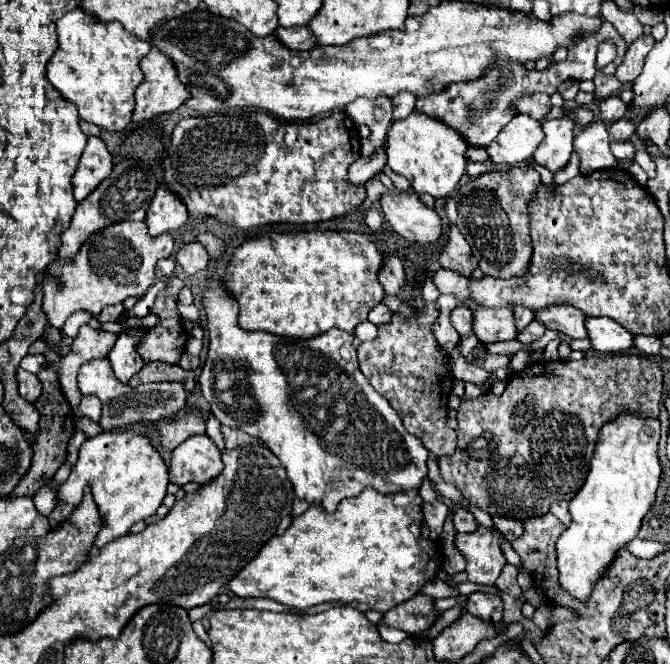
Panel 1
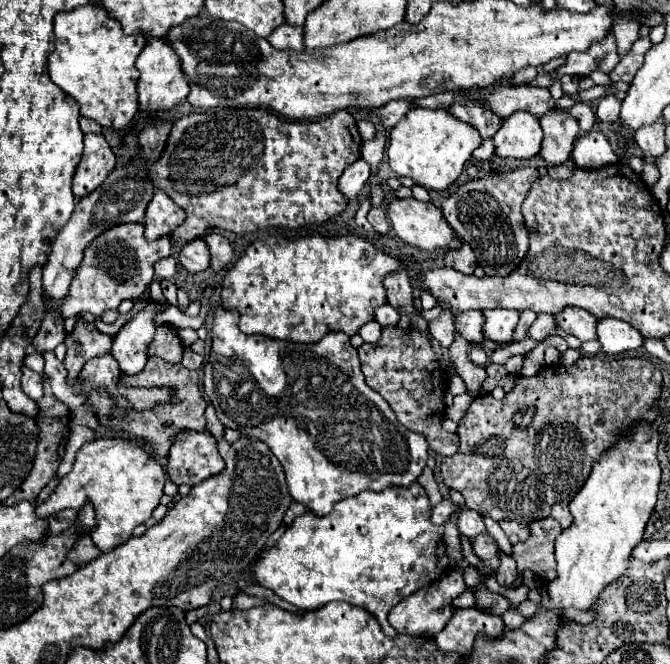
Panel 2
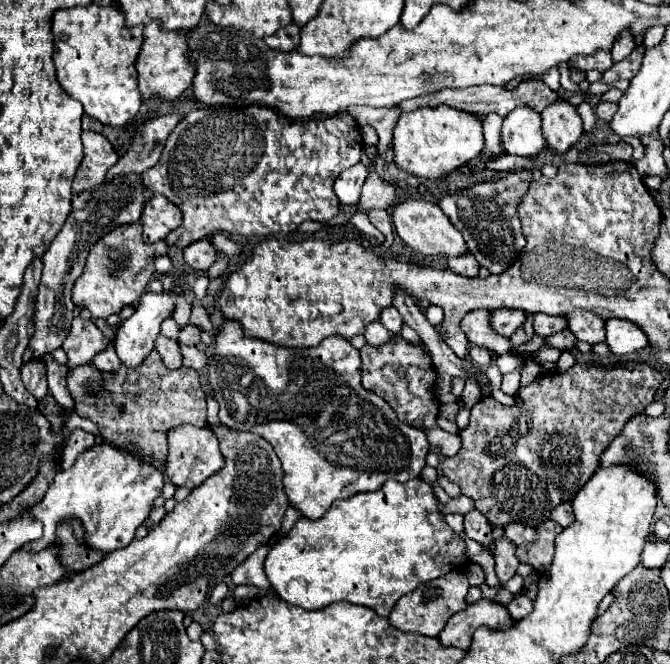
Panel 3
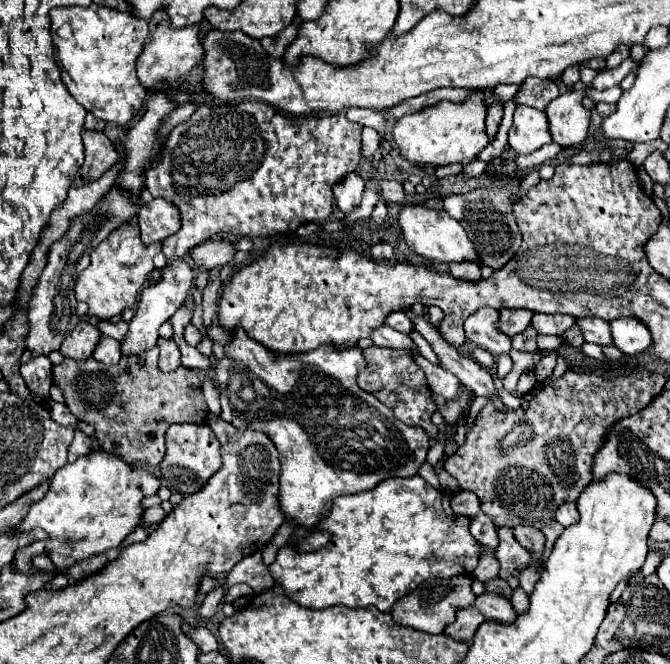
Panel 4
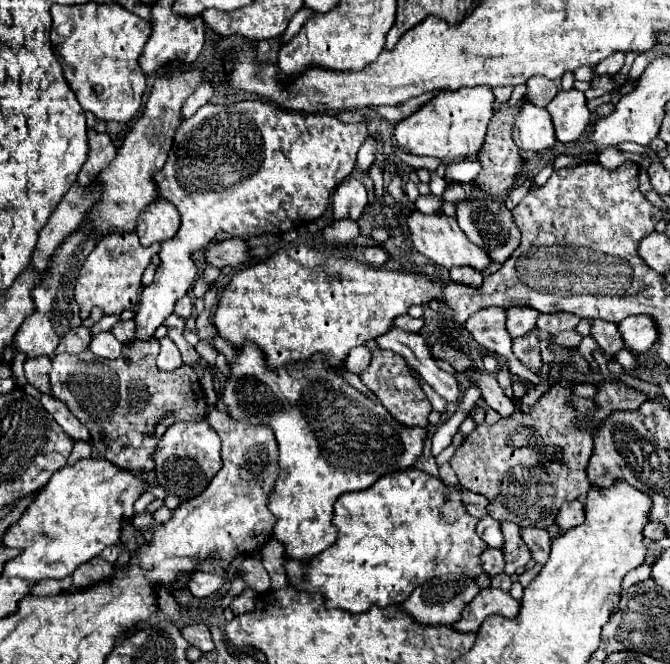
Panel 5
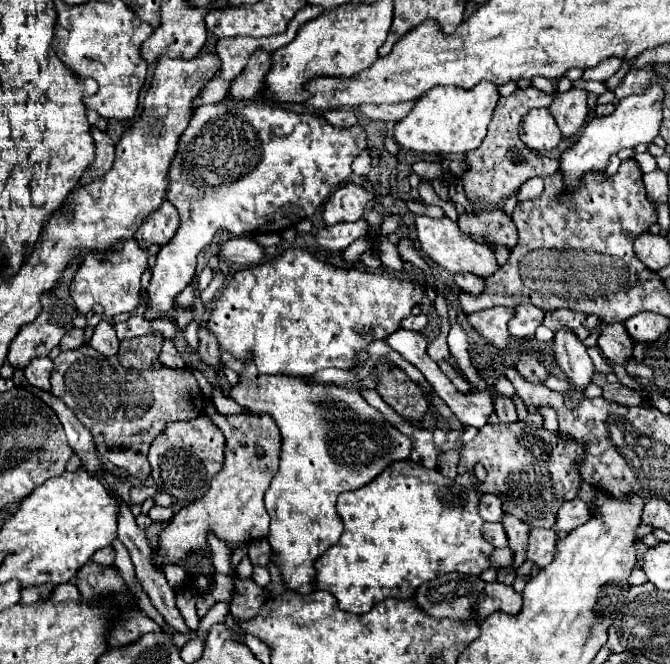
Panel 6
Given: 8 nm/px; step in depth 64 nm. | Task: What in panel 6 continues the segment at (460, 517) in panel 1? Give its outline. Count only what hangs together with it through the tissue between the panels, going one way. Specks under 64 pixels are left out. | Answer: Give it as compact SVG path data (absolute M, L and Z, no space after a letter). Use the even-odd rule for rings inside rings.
M486 522L484 528L482 528L482 532L484 532L484 538L486 538L492 546L496 546L496 548L508 546L508 536L506 536L502 524L490 524L490 522Z

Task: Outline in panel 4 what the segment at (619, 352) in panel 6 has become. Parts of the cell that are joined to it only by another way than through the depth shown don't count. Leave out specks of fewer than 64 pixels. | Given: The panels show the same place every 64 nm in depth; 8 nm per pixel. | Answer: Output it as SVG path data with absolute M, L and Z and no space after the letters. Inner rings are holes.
M586 316L586 318L576 318L576 324L582 328L586 342L594 342L600 346L614 346L610 322L594 318L594 316Z

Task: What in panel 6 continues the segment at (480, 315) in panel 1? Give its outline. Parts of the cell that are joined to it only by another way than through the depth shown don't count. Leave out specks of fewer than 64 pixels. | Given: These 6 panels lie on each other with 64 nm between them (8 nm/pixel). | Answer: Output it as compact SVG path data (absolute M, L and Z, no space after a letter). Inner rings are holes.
M532 304L516 306L514 318L508 322L508 330L512 336L518 338L534 338L534 330L542 324L544 312Z

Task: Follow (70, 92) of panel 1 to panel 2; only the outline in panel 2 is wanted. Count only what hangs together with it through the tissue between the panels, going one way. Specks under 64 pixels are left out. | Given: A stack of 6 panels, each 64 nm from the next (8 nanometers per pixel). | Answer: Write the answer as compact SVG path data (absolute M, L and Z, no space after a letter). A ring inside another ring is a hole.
M86 4L78 6L70 12L60 12L54 16L54 36L56 36L56 50L48 56L48 74L54 84L58 84L66 94L70 94L80 104L80 114L96 120L106 128L124 128L136 114L138 114L138 70L134 66L140 50L144 48L144 36L132 34L126 36L122 26L116 18L108 16L102 6Z

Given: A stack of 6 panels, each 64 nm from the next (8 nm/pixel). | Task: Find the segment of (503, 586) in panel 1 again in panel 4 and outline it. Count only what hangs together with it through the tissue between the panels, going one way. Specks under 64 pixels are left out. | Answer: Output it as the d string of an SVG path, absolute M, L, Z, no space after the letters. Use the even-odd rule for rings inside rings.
M510 526L498 528L498 536L500 536L500 544L496 548L496 556L500 560L500 578L508 580L510 576L514 576L514 572L528 566L532 556L524 546L520 546Z

